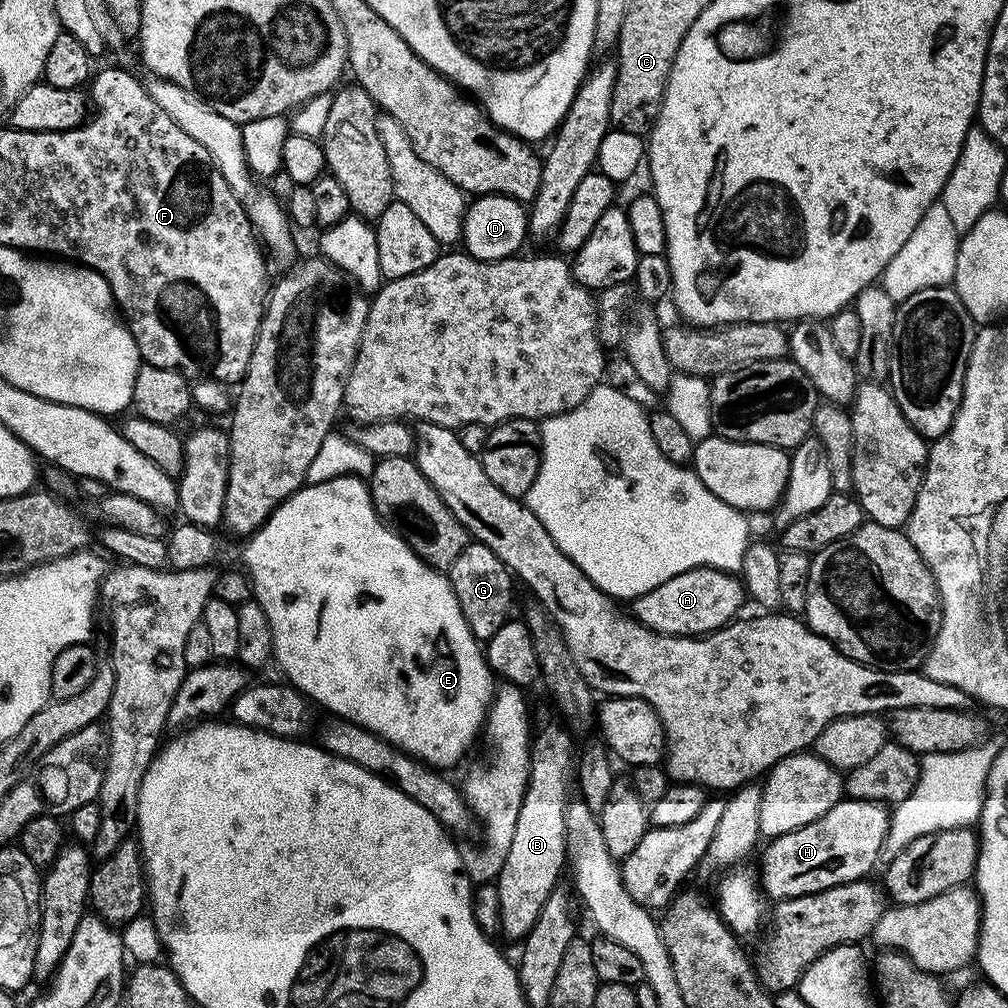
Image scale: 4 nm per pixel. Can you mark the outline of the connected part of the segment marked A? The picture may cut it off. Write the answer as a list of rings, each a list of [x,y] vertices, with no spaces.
[[[692,568],[635,597],[630,612],[650,630],[667,636],[707,636],[725,627],[739,613],[736,611],[744,600],[746,589],[733,573],[722,572],[719,568]]]

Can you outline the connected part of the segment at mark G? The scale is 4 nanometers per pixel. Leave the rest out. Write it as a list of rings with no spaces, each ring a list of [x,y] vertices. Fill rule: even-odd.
[[[470,542],[464,547],[462,554],[454,558],[454,562],[446,569],[446,575],[458,598],[458,606],[476,639],[487,642],[494,638],[494,634],[510,619],[508,611],[512,608],[512,584],[514,585],[512,573],[498,558],[498,554],[494,554],[490,546]]]

